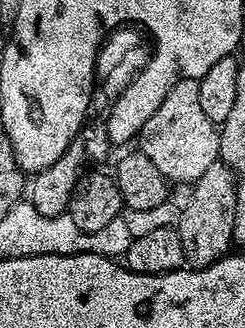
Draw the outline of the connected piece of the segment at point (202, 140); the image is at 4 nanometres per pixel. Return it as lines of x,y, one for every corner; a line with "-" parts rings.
185,78
174,85
172,92
168,92
168,96
164,96
164,104
160,104
160,108
156,108
154,115
149,118
148,124
144,124
140,135
140,143
142,142
140,153
148,156
148,160
152,160
152,164
156,164
156,168
160,168
160,172
165,176
167,182
193,184
198,181
200,176
204,176
204,172
208,172
208,168
212,168
214,162
219,161
219,133
219,127
212,120
208,120
208,116
200,105
198,79

